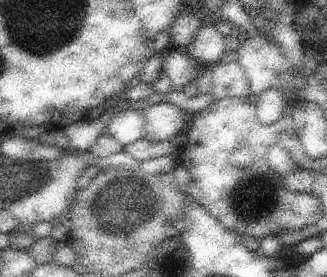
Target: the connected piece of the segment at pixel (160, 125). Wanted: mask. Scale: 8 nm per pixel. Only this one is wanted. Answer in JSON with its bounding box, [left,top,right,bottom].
[143,101,186,141]

